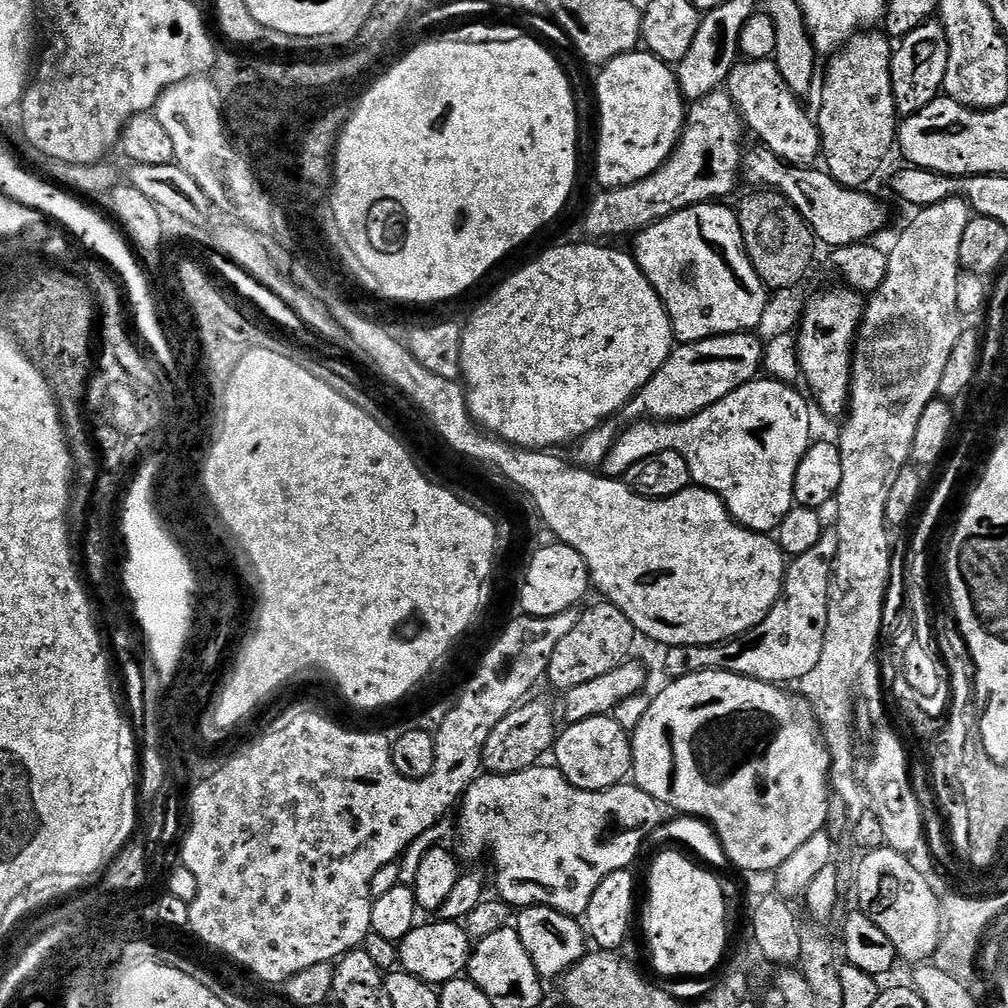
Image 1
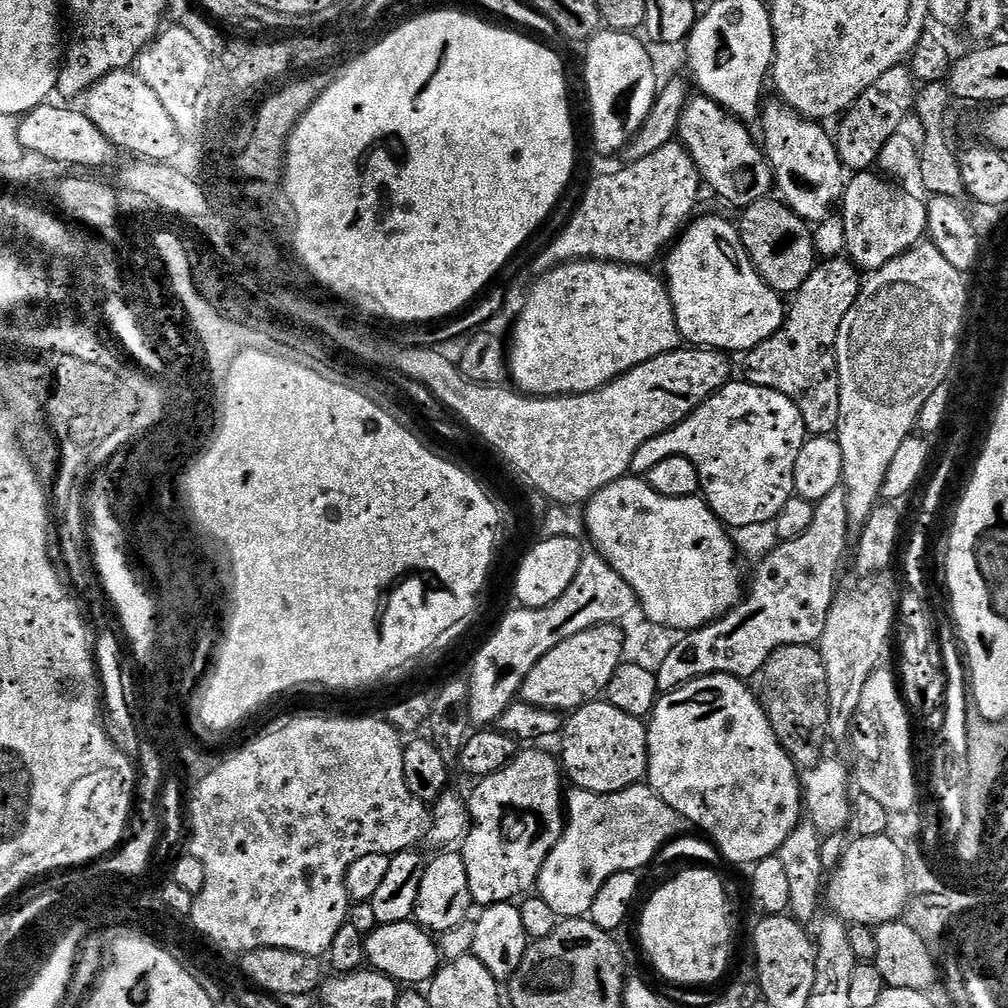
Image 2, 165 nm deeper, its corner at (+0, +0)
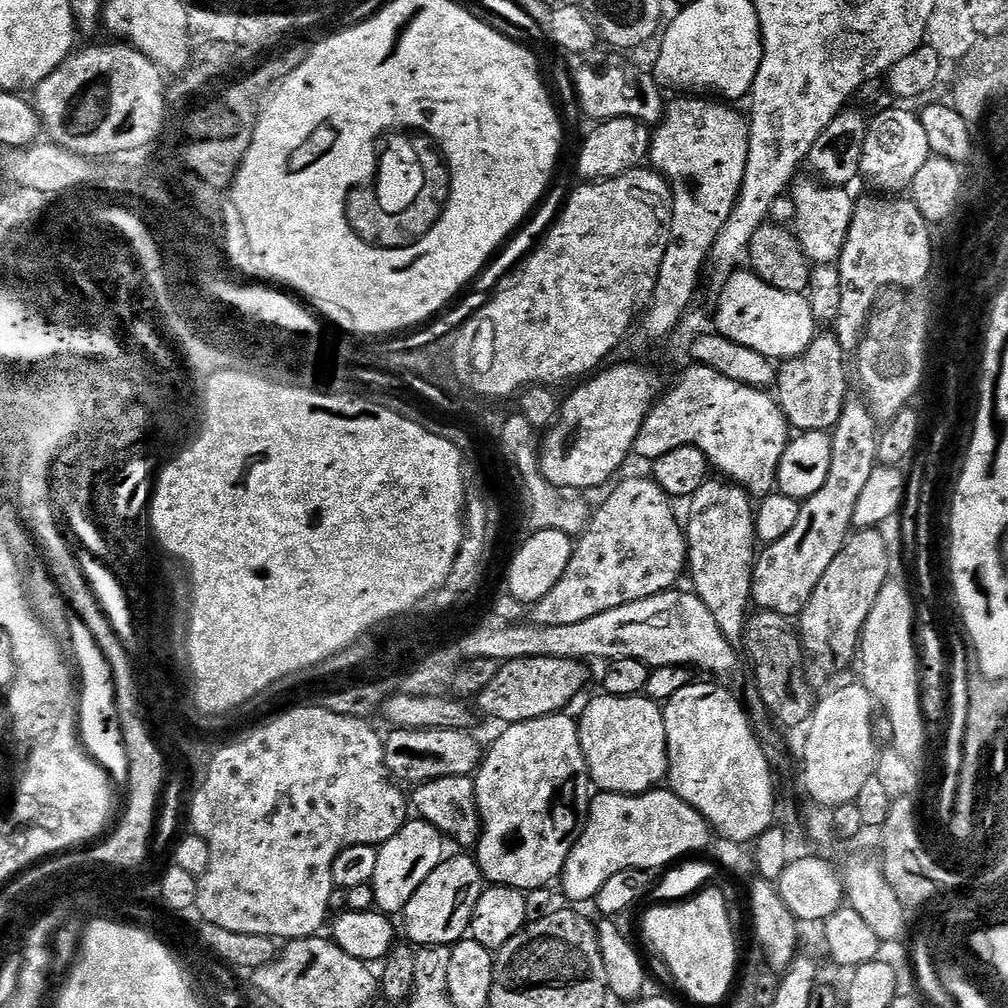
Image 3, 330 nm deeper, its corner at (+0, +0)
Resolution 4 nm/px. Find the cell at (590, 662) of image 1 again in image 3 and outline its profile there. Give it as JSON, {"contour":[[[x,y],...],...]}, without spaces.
{"contour":[[[530,656],[505,660],[490,684],[475,698],[475,707],[481,717],[501,720],[504,726],[555,716],[588,688],[588,672],[584,668],[587,667],[581,661],[566,658]]]}

